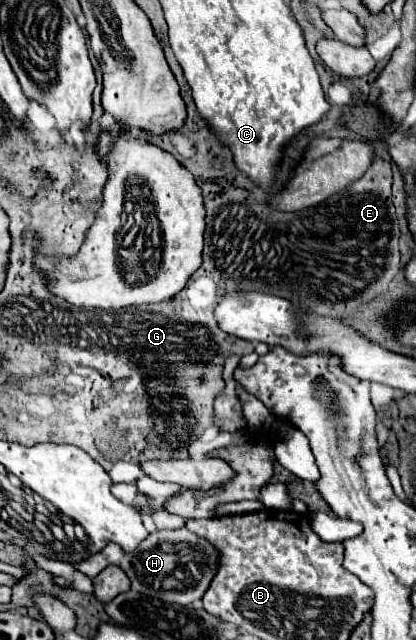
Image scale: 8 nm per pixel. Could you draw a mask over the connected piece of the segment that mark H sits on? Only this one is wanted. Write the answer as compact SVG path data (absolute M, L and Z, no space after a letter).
M185 527L175 529L175 531L155 531L151 533L135 551L123 553L119 545L109 543L101 553L85 559L79 563L79 571L83 571L89 577L97 577L105 567L117 565L121 567L129 579L131 579L131 589L151 595L157 599L163 599L167 603L177 603L177 605L191 605L195 599L201 599L203 593L207 591L215 567L217 567L217 551L211 543L205 539L197 537L195 533L187 531Z

